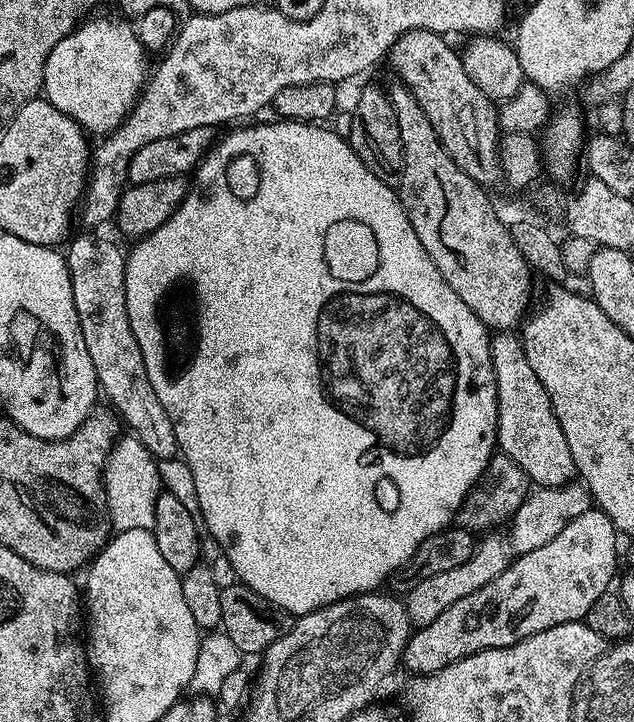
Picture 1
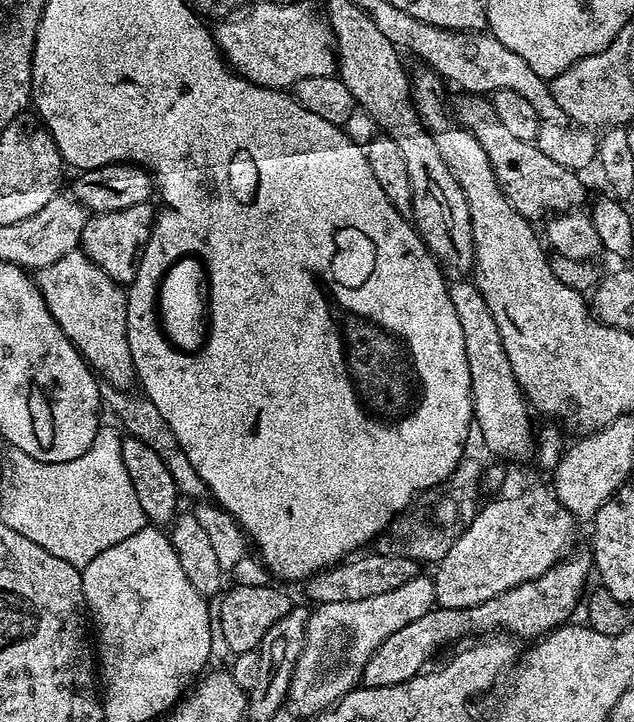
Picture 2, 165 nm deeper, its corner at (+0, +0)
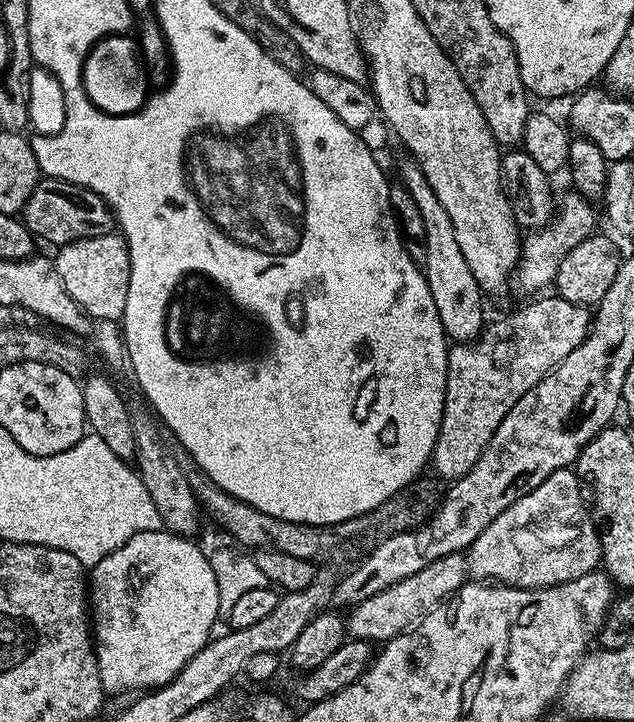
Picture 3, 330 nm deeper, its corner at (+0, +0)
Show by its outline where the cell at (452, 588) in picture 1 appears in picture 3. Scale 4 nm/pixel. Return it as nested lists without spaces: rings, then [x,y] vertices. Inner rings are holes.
[[[571,467],[555,470],[536,489],[530,490],[524,497],[518,498],[504,513],[499,514],[498,518],[494,518],[494,520],[478,534],[477,540],[472,543],[471,547],[467,549],[466,559],[468,561],[469,577],[476,582],[495,582],[501,586],[510,588],[553,588],[556,584],[577,580],[578,578],[582,578],[582,574],[590,574],[591,572],[597,571],[602,564],[600,559],[600,533],[589,505],[587,508],[587,506],[584,505],[583,498],[580,497],[579,479],[581,480],[581,477],[577,475]]]

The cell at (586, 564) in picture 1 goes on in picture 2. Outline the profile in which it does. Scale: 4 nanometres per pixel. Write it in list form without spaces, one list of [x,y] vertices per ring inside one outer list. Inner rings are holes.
[[[573,551],[563,557],[546,574],[536,580],[527,580],[516,588],[506,590],[486,602],[473,608],[441,608],[422,614],[422,618],[410,622],[410,626],[402,626],[370,654],[364,667],[362,677],[363,687],[381,688],[382,686],[398,686],[410,678],[421,675],[429,667],[428,659],[439,650],[443,644],[452,644],[455,640],[467,641],[481,634],[504,634],[509,637],[532,636],[543,638],[561,624],[573,619],[572,611],[576,603],[581,603],[585,595],[584,583],[588,580],[588,572],[593,571],[592,557],[587,551]]]

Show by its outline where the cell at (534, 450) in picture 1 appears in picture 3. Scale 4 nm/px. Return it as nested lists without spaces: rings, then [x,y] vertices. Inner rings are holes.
[[[407,159],[400,164],[399,183],[414,198],[414,202],[418,205],[418,211],[422,214],[423,241],[426,246],[426,258],[422,261],[422,271],[424,277],[428,279],[430,294],[434,294],[434,306],[438,306],[438,318],[442,318],[442,326],[449,341],[467,342],[475,340],[486,327],[486,319],[484,320],[485,293],[481,292],[480,283],[474,278],[474,270],[470,270],[465,256],[462,255],[462,246],[458,246],[458,234],[454,230],[454,222],[450,222],[450,214],[446,214],[442,202],[438,202],[438,194],[434,194],[430,182],[426,182],[426,174],[417,166],[415,159]]]

